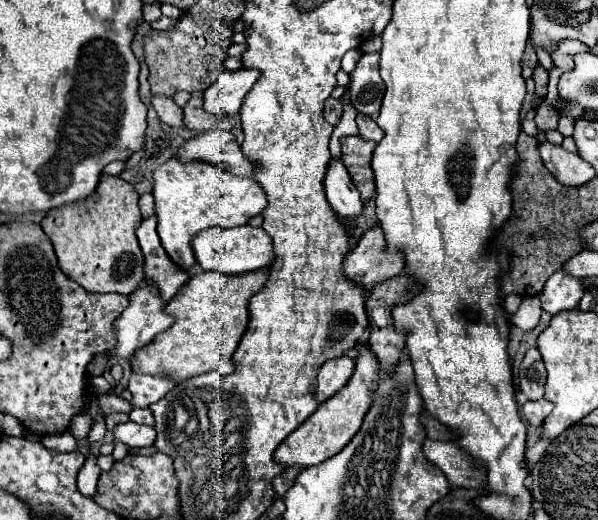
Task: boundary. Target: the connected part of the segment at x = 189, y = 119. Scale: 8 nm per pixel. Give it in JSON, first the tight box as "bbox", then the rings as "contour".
{"bbox":[184,97,218,133],"contour":[[[192,97],[186,105],[184,105],[184,123],[188,129],[194,129],[198,133],[208,131],[216,125],[218,117],[212,117],[212,113],[204,111],[204,101],[202,97]]]}

